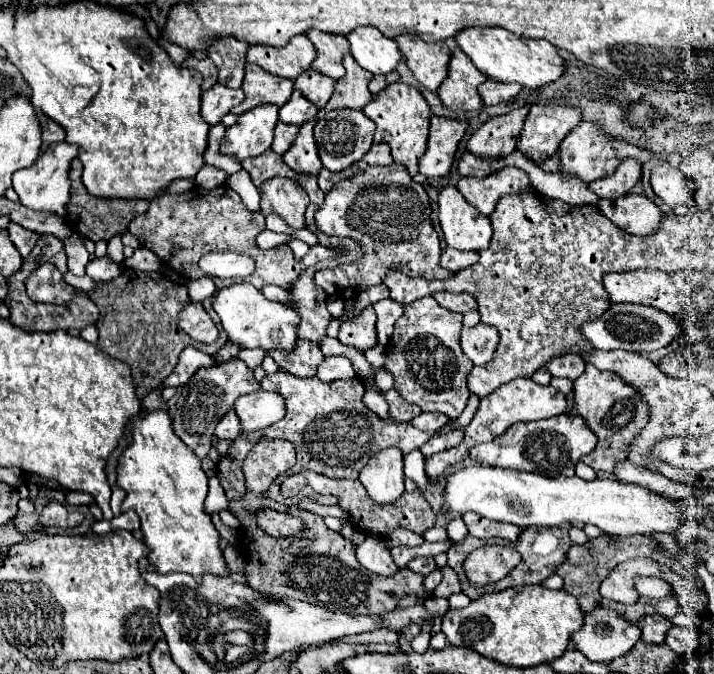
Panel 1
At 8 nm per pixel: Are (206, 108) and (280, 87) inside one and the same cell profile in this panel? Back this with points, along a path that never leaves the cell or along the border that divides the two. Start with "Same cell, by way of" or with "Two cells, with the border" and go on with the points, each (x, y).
Two cells, with the border (231, 111), (231, 108), (234, 108), (236, 105), (241, 104), (241, 102), (243, 102), (243, 100), (245, 99), (245, 95), (241, 87)

